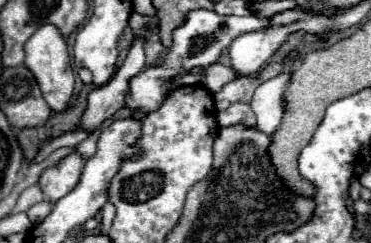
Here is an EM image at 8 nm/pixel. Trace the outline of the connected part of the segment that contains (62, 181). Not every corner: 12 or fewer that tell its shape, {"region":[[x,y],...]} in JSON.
{"region":[[69,153],[39,177],[47,199],[57,201],[79,181],[85,159]]}

